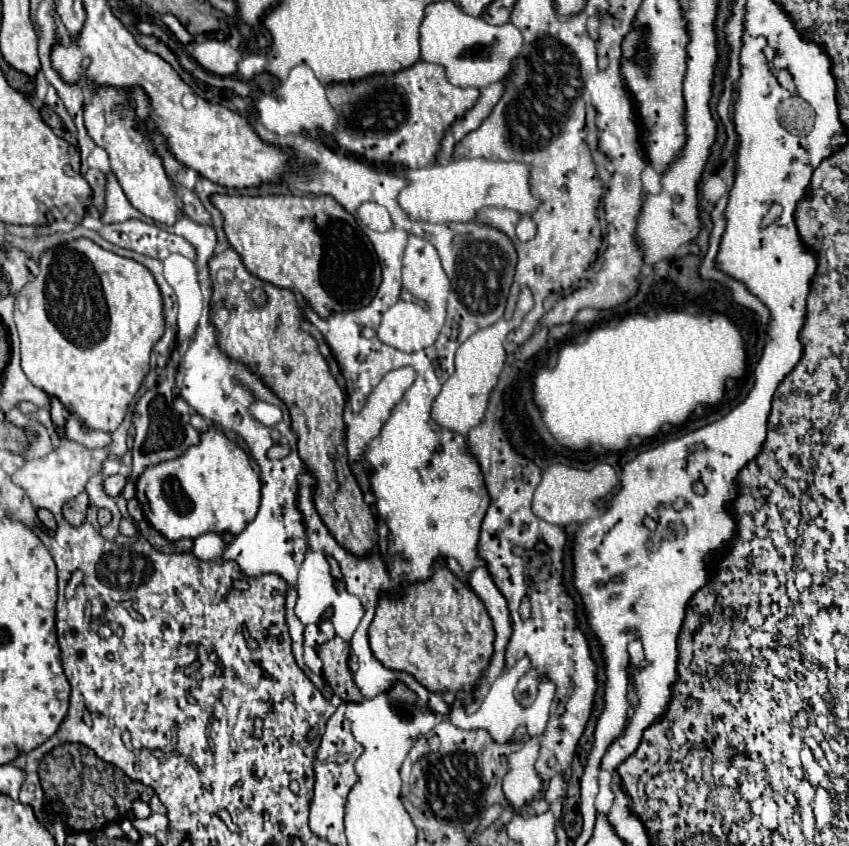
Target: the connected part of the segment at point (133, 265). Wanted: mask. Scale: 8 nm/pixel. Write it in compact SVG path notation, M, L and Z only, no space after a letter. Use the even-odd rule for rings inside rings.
M80 238L68 244L62 244L58 248L54 248L54 258L52 264L48 268L48 272L42 272L34 278L34 282L26 284L24 290L20 290L20 294L16 296L16 318L14 318L16 326L18 326L18 334L20 334L20 344L22 344L22 370L28 376L28 380L42 388L46 394L56 396L70 412L78 414L88 428L92 430L104 430L104 432L114 432L120 422L126 418L128 406L134 400L144 376L150 372L150 354L154 344L162 338L164 334L164 316L162 316L162 296L160 290L152 278L152 274L148 272L148 268L144 268L142 264L138 264L136 260L130 258L122 258L114 252L108 252L104 248L100 248L98 244L94 244L92 240Z

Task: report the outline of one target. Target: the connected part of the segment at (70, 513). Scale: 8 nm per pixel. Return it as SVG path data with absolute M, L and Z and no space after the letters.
M82 492L82 494L78 494L76 498L72 498L72 500L64 506L62 512L64 512L64 518L66 518L72 526L80 526L80 524L84 522L84 518L86 518L88 508L90 508L88 494Z

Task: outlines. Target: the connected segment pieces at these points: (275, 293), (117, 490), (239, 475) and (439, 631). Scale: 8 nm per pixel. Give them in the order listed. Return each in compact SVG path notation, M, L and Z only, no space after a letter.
M226 250L224 254L216 254L210 260L210 274L212 274L212 318L218 326L218 342L220 350L226 352L234 360L242 360L250 364L274 390L276 396L280 396L292 414L292 430L298 436L298 454L304 460L308 472L318 480L314 490L316 510L324 524L328 526L330 534L336 538L344 550L354 554L356 558L366 558L370 554L380 554L380 536L378 536L378 516L372 512L372 508L364 502L362 490L348 466L348 450L346 450L346 426L342 420L344 412L344 392L338 388L336 378L330 372L330 366L326 358L318 352L318 342L300 328L302 312L296 306L296 298L292 290L278 288L270 282L260 280L258 276L250 274L246 266L242 264L240 254L236 250Z
M116 474L116 476L104 480L104 490L106 490L106 494L110 494L110 496L120 496L122 490L124 490L124 486L126 486L126 482L128 482L128 480L126 480L124 476Z
M210 426L206 434L200 434L200 444L190 446L184 456L146 468L136 482L136 500L146 520L170 542L182 538L194 540L204 532L228 532L230 536L238 536L256 516L260 504L260 474L242 448Z
M436 564L434 572L436 574L428 582L410 586L402 594L402 600L394 600L390 596L380 598L376 616L368 630L370 648L386 668L408 672L430 692L472 694L478 686L478 676L488 668L494 654L494 626L480 598L468 586L464 586L444 564Z

